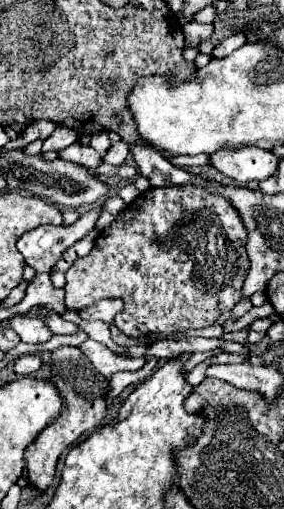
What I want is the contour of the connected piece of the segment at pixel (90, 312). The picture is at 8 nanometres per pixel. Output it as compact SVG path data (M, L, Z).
M105 299L105 301L97 301L93 303L91 307L85 307L85 309L79 309L79 317L81 319L99 319L99 321L105 321L105 323L113 323L113 317L117 313L121 313L123 309L123 301L121 299Z

